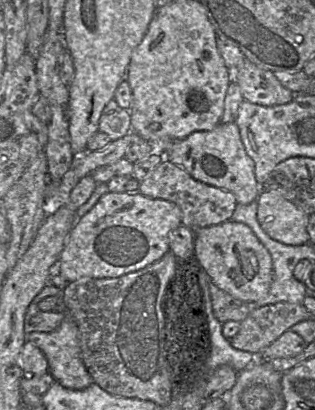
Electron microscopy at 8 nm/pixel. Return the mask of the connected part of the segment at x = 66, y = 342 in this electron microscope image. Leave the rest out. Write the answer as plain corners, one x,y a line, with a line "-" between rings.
68,313
54,331
31,332
26,340
42,350
54,381
63,387
83,390
94,382
81,357
78,326

